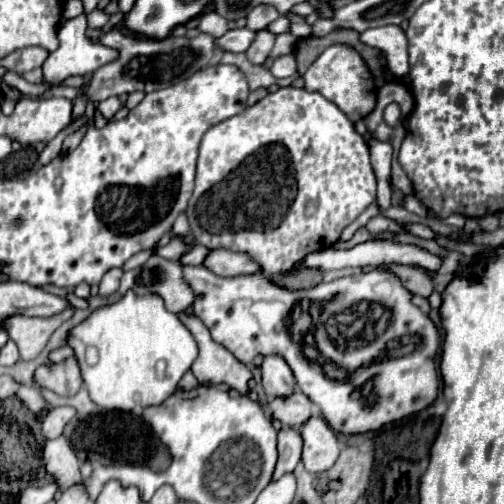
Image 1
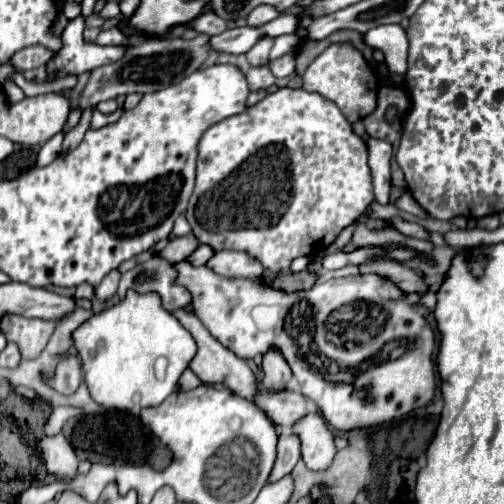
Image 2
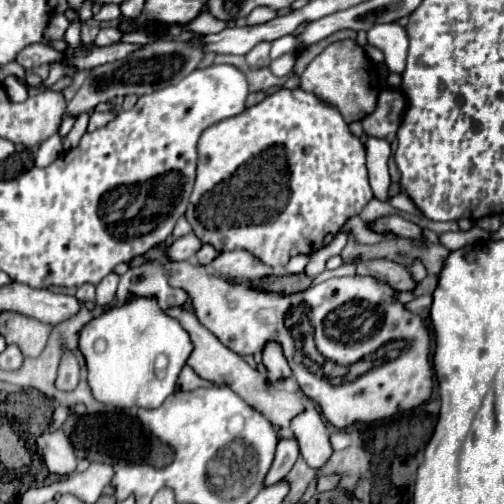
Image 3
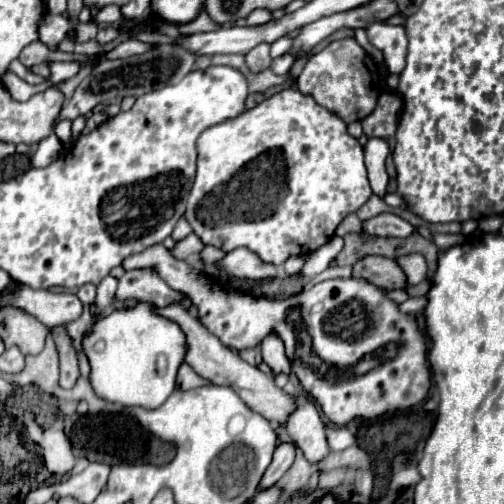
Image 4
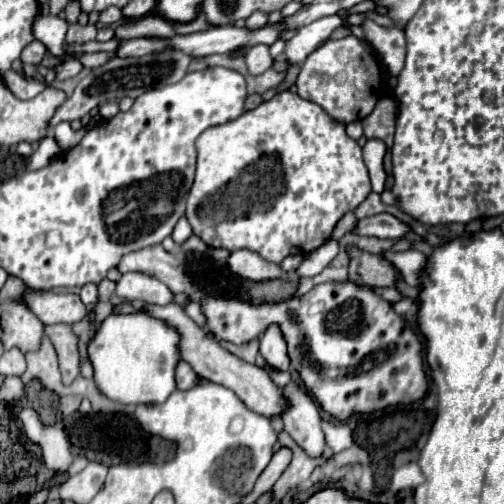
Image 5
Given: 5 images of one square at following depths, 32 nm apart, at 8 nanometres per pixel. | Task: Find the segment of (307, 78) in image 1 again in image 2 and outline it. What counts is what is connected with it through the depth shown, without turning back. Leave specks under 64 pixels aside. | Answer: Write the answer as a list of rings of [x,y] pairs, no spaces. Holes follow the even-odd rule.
[[[350,42],[330,44],[304,72],[302,76],[302,88],[306,92],[316,92],[324,96],[326,100],[334,102],[346,120],[352,124],[356,120],[362,120],[376,108],[376,94],[378,94],[378,80],[368,62],[364,60],[362,52],[354,48]]]

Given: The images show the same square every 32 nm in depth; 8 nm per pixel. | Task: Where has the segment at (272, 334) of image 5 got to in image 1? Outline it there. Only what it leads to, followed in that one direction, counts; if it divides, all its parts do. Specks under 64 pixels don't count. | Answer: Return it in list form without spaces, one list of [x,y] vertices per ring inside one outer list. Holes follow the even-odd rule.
[[[264,356],[260,372],[262,372],[262,390],[266,392],[266,396],[274,398],[292,394],[294,376],[282,356]]]

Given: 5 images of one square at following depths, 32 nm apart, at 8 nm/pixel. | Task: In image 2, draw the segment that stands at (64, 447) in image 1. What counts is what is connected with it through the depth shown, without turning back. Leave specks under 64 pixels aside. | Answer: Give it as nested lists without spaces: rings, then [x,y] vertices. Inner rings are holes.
[[[62,432],[56,436],[44,436],[42,440],[38,440],[38,446],[42,448],[42,458],[50,474],[56,474],[64,480],[70,480],[76,476],[78,458]]]

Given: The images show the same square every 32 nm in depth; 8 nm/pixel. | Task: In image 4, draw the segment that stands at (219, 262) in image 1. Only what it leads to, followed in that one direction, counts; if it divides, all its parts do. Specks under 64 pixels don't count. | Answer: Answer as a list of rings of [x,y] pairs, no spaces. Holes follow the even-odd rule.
[[[238,248],[226,254],[226,258],[216,264],[224,274],[236,276],[236,278],[246,278],[246,280],[266,280],[266,278],[276,278],[276,266],[266,264],[260,260],[254,252],[246,248]]]

